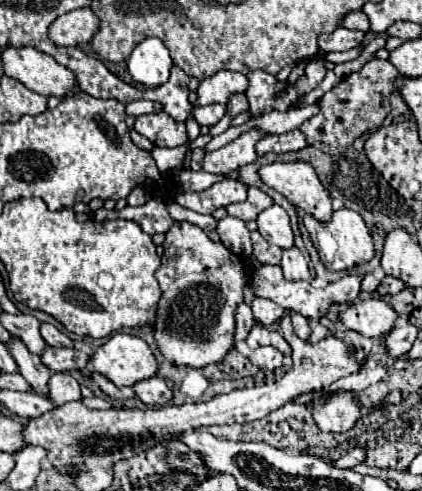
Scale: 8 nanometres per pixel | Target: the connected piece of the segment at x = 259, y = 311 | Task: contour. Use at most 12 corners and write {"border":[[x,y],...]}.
{"border":[[253,299],[255,319],[265,327],[279,321],[283,309],[273,301]]}

